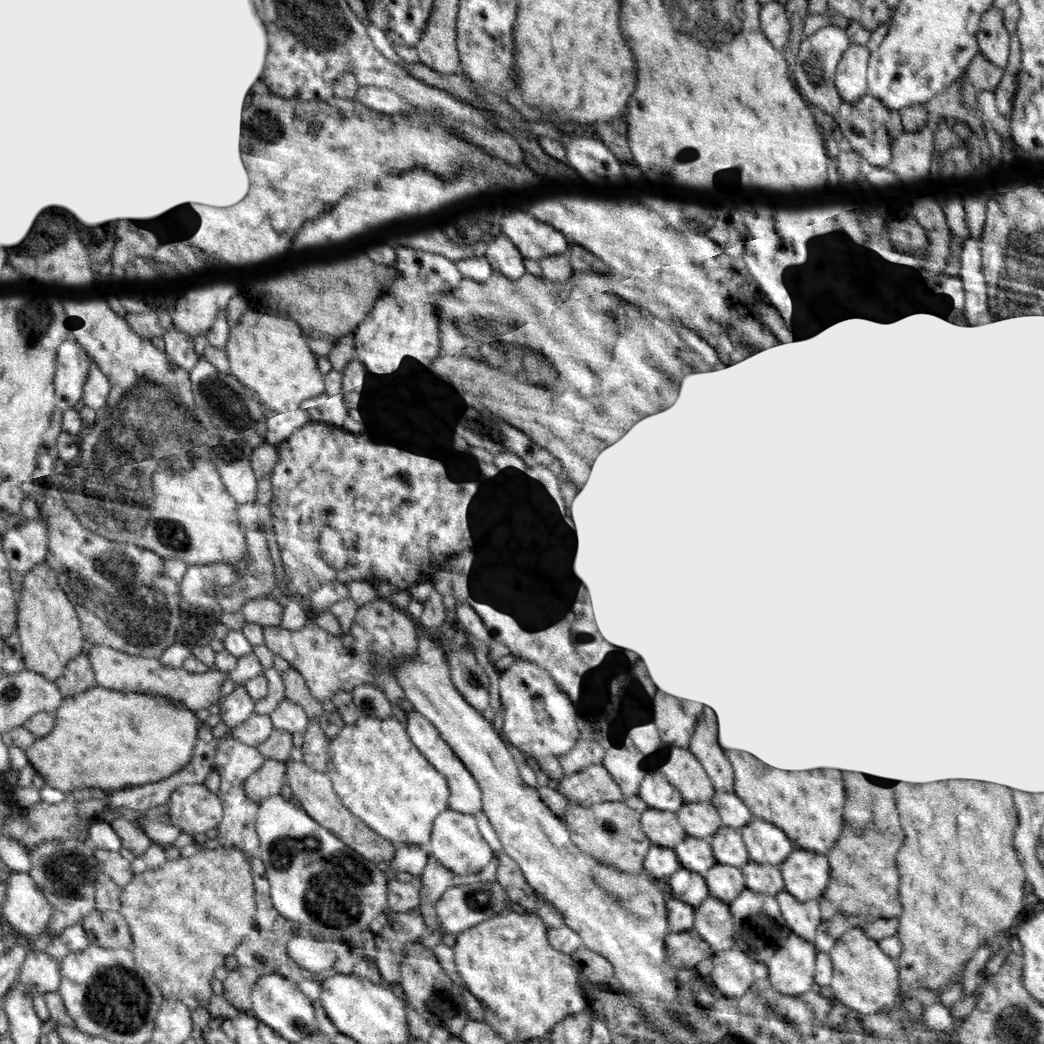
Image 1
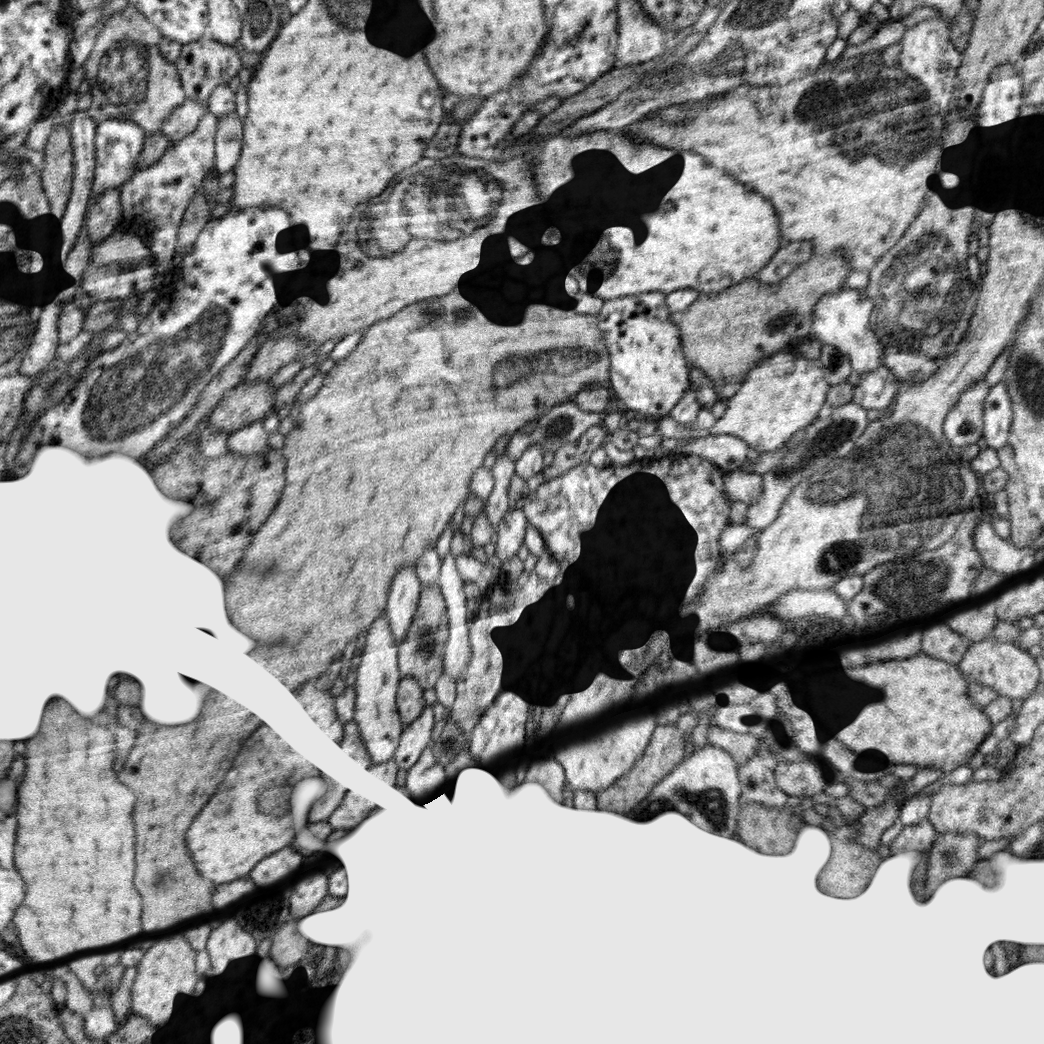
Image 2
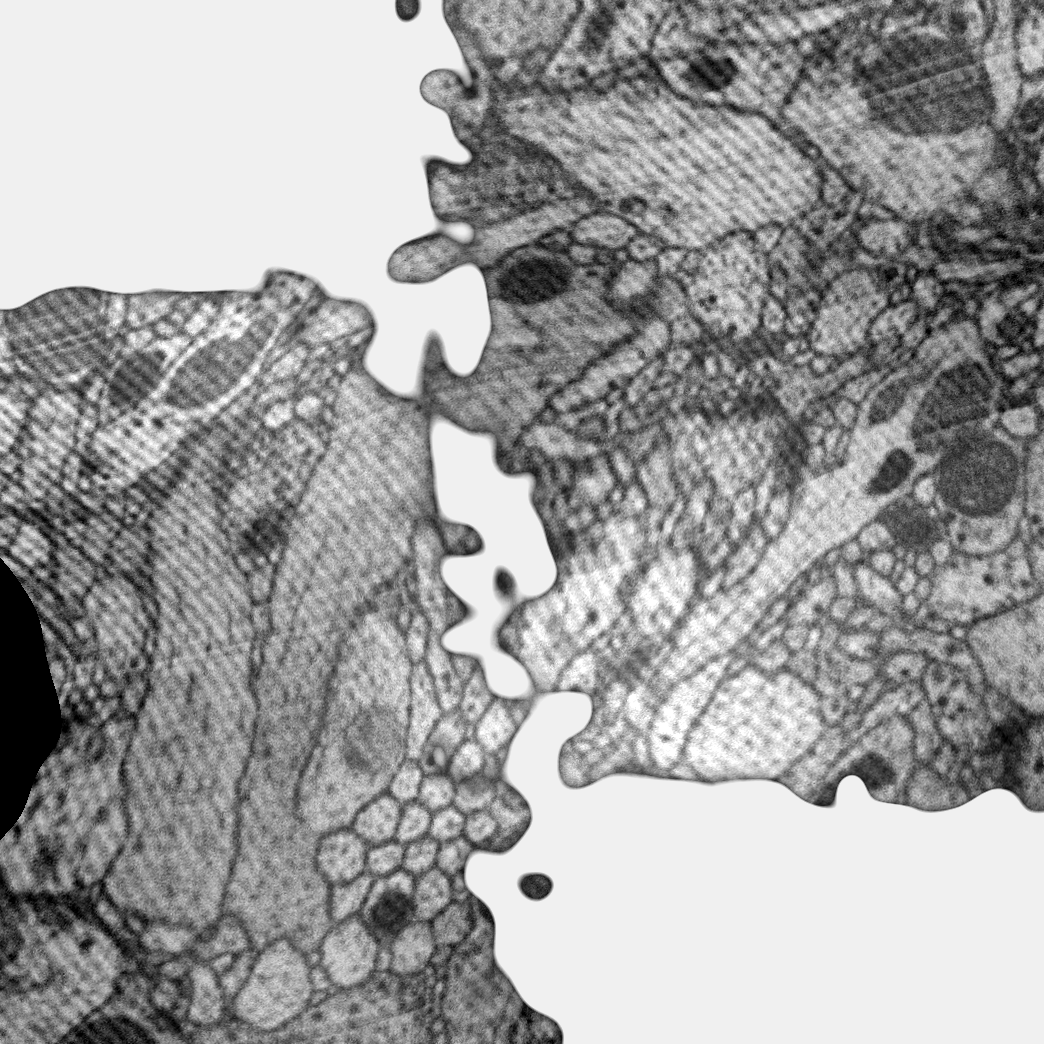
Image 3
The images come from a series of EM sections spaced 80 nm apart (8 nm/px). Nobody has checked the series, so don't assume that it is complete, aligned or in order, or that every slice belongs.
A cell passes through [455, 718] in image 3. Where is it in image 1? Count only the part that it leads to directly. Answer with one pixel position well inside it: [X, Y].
[679, 767]

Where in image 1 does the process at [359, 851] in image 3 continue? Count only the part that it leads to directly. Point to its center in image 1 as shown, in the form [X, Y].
[805, 875]

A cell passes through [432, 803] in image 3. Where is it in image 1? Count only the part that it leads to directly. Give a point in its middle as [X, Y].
[700, 820]

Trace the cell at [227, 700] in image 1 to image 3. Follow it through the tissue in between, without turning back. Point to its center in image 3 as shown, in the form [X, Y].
[871, 586]

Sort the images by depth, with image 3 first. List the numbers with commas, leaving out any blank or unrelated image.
3, 2, 1

